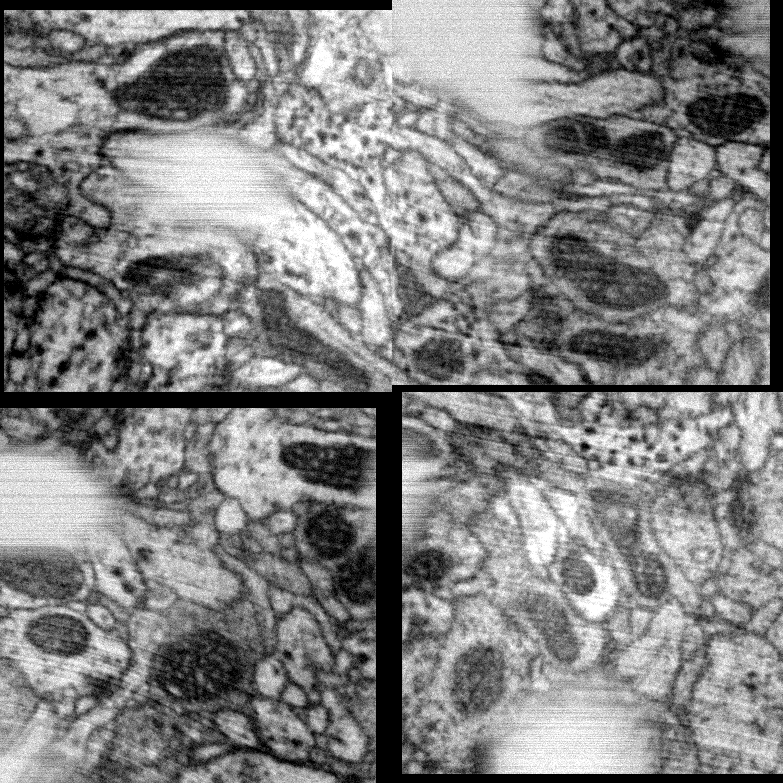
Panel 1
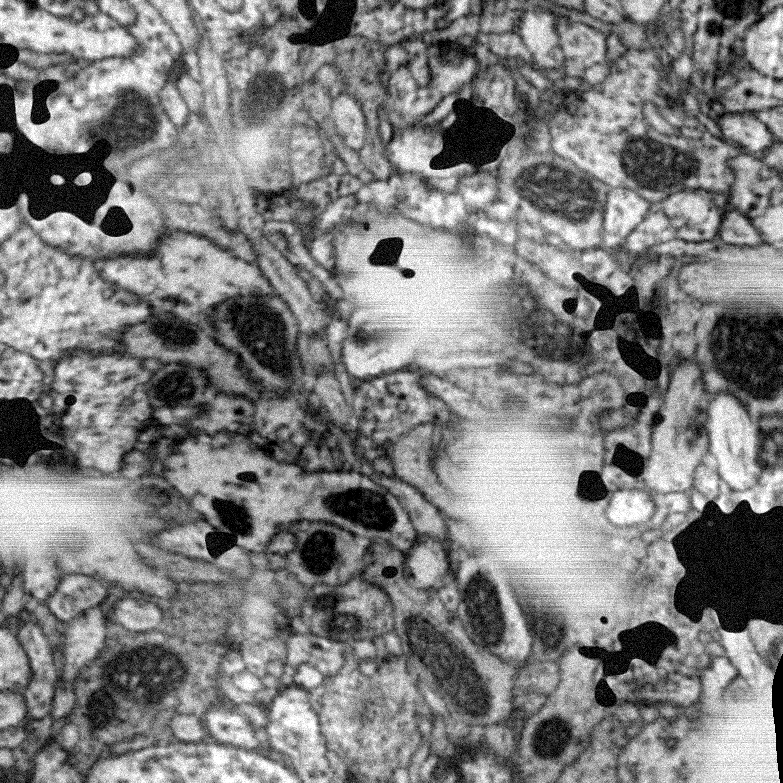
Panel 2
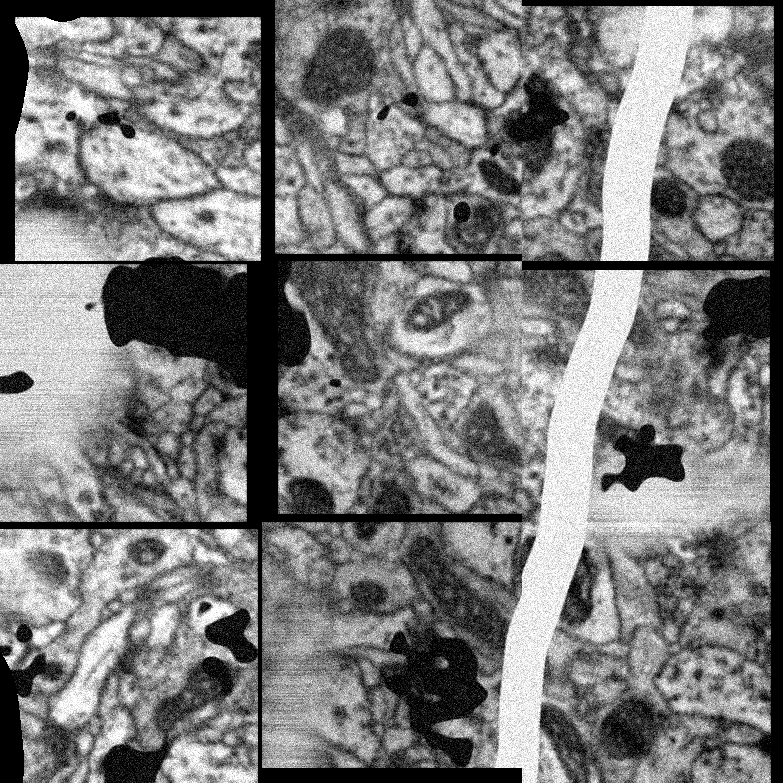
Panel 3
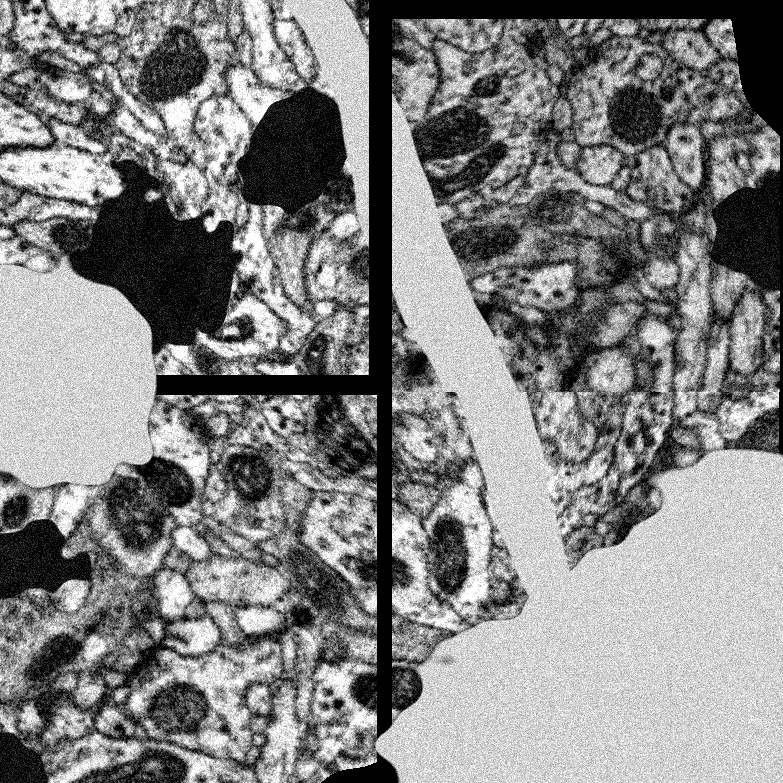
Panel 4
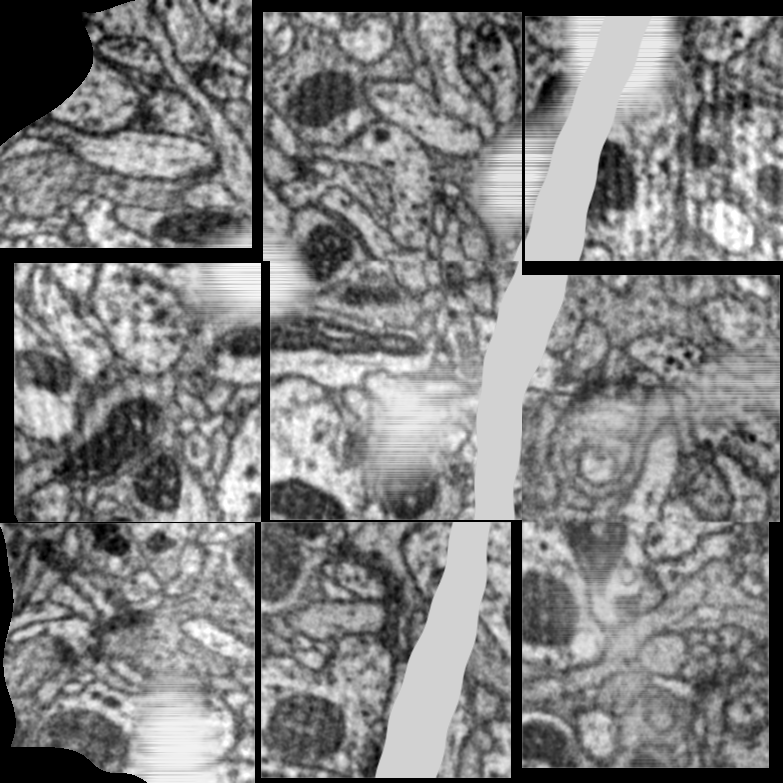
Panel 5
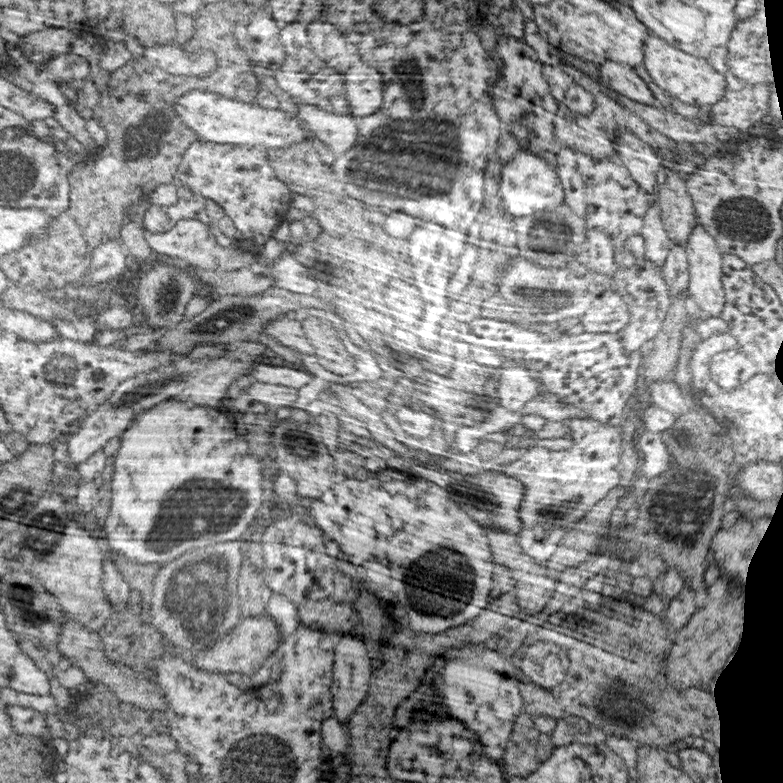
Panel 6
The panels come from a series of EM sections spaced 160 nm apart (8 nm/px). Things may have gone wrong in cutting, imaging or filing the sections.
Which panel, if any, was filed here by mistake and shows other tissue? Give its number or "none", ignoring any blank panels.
none

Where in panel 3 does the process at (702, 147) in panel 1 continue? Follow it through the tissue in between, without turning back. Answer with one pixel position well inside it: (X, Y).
(718, 217)

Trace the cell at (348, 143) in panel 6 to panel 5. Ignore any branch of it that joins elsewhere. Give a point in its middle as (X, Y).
(440, 35)

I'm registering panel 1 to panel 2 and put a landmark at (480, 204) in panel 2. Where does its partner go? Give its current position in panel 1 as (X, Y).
(534, 150)

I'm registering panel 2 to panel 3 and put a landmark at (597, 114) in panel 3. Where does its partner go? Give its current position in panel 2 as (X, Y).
(533, 102)

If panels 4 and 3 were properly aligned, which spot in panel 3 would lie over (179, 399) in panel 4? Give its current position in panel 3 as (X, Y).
(329, 403)

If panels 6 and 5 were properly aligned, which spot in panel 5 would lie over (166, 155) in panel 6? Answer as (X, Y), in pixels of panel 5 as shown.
(326, 128)

